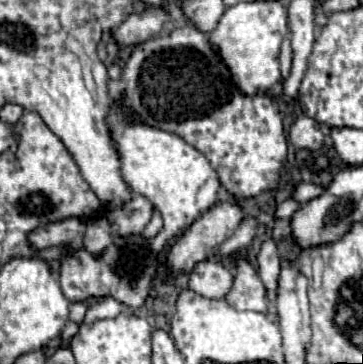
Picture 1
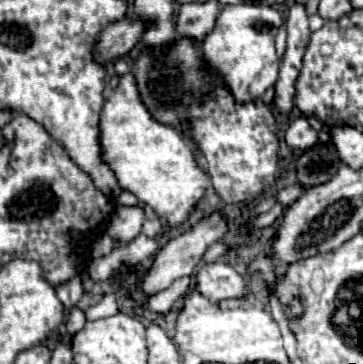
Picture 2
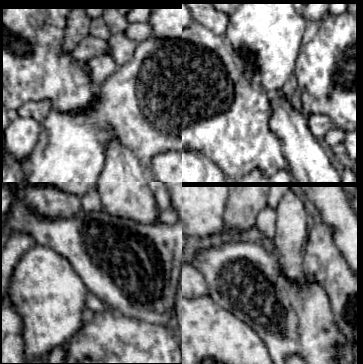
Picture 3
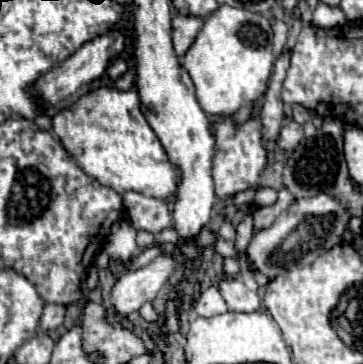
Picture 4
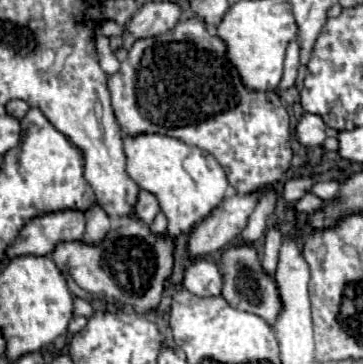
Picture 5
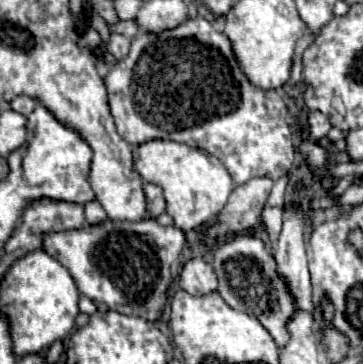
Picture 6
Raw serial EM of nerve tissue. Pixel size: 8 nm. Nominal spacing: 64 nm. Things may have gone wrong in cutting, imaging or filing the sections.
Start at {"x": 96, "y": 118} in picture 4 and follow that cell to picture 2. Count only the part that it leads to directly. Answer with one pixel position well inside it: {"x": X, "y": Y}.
{"x": 154, "y": 161}

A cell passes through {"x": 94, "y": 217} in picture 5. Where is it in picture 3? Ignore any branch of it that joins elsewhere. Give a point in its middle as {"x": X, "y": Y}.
{"x": 91, "y": 203}

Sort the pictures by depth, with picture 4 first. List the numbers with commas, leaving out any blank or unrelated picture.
4, 2, 1, 5, 6, 3

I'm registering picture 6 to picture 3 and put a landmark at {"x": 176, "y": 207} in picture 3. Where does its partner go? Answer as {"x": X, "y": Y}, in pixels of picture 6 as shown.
{"x": 177, "y": 206}

